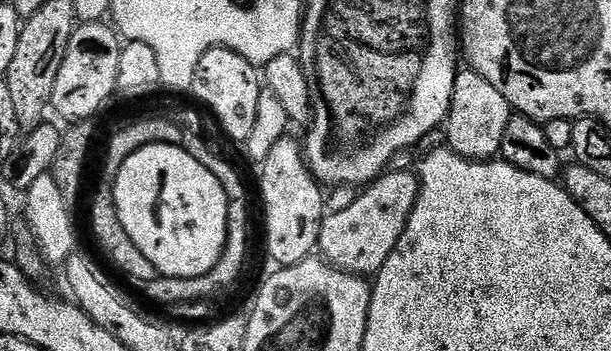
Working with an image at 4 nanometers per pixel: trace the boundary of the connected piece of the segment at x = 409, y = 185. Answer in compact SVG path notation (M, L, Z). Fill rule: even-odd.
M387 169L361 191L355 202L347 204L335 214L327 213L322 219L317 249L331 266L359 276L377 275L378 269L392 256L404 228L416 208L418 199L418 175L413 169Z

